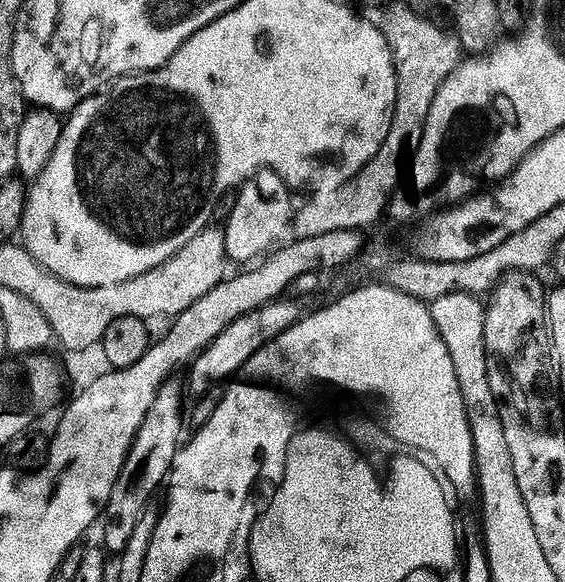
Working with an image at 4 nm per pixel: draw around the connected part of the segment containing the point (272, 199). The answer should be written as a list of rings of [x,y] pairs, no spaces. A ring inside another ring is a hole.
[[[269,168],[258,170],[245,184],[240,185],[234,196],[236,205],[228,216],[228,226],[223,229],[227,259],[244,264],[240,266],[248,266],[269,255],[285,239],[283,236],[289,235],[294,219],[292,196],[293,189]]]

